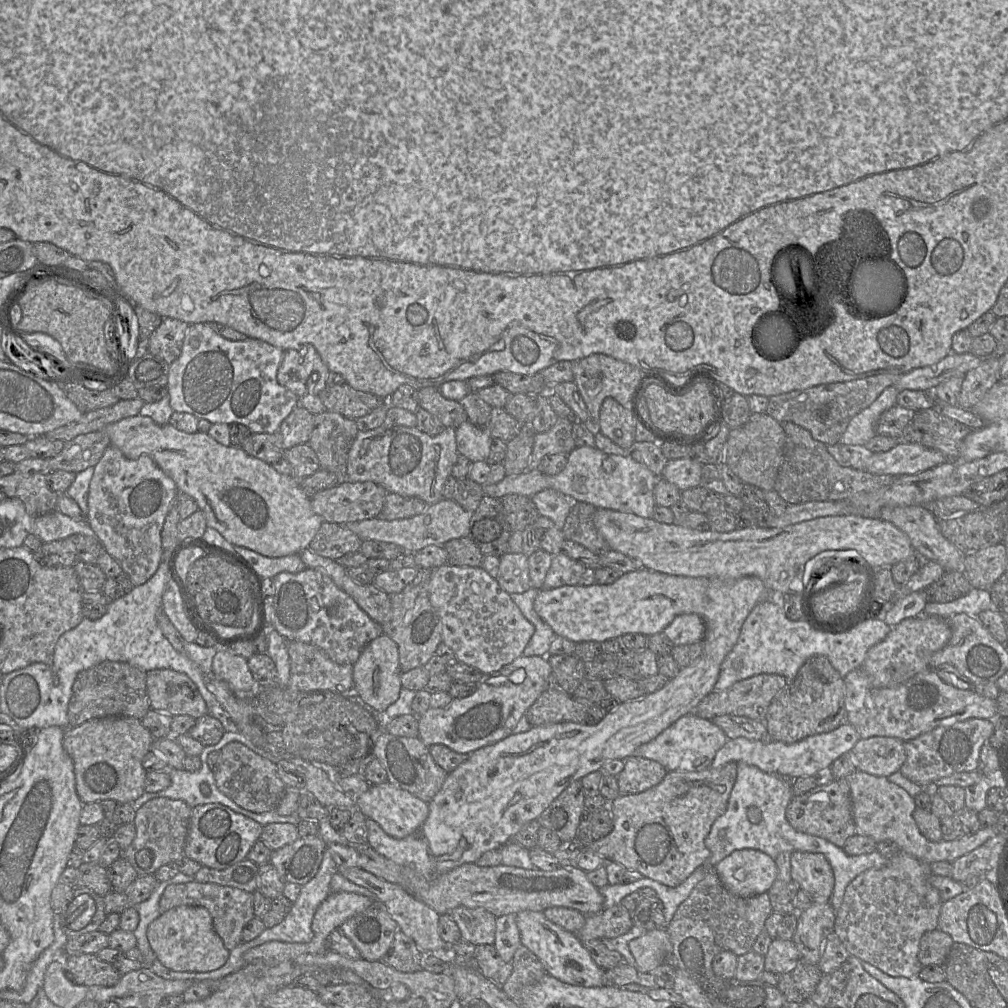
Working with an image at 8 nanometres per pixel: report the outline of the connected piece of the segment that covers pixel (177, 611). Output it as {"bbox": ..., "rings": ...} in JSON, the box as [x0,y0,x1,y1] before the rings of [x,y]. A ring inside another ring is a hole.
{"bbox":[162,579,198,643],"rings":[[[168,579],[162,595],[162,613],[164,613],[187,643],[196,641],[198,631],[188,621],[176,584]]]}

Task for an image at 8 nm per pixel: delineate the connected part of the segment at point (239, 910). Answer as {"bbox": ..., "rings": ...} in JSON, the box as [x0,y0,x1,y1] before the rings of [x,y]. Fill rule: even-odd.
{"bbox":[160,880,255,951],"rings":[[[194,880],[168,886],[160,899],[161,914],[182,905],[202,906],[208,909],[213,919],[214,930],[229,951],[243,942],[243,929],[255,917],[253,893],[216,883],[201,883]]]}

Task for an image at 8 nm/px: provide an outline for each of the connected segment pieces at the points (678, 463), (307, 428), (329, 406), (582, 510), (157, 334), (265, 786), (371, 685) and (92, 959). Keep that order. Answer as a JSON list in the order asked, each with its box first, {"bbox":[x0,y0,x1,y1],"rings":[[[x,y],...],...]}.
[{"bbox":[662,458,703,491],"rings":[[[691,458],[668,460],[662,475],[681,491],[701,486],[703,464]]]},{"bbox":[279,405,315,450],"rings":[[[297,405],[281,422],[279,434],[284,450],[307,443],[314,428],[315,415]]]},{"bbox":[319,382,385,420],"rings":[[[346,382],[326,386],[319,394],[325,409],[356,420],[385,403],[376,395],[356,390]]]},{"bbox":[562,502,610,555],"rings":[[[576,502],[566,518],[562,532],[565,539],[601,555],[609,551],[610,547],[595,527],[593,519],[596,510],[597,508],[589,503]]]},{"bbox":[148,318,189,365],"rings":[[[163,318],[148,338],[149,353],[170,365],[180,356],[188,326],[189,324],[178,319]]]},{"bbox":[215,741,286,813],"rings":[[[236,741],[225,745],[221,754],[221,764],[215,771],[219,790],[246,810],[255,813],[274,811],[286,792],[286,786],[278,775],[276,764]]]},{"bbox":[353,634,401,714],"rings":[[[381,634],[364,647],[353,664],[353,680],[358,697],[378,714],[383,714],[399,697],[401,673],[397,644],[389,636]]]},{"bbox":[62,954,121,987],"rings":[[[96,954],[66,955],[62,957],[62,961],[65,963],[67,977],[77,985],[111,987],[121,979],[121,974],[116,967],[113,964],[102,961]]]}]

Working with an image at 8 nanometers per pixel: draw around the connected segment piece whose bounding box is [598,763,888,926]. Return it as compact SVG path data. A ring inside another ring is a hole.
M746 763L737 764L737 778L729 797L727 810L713 823L705 839L706 847L710 851L707 863L677 887L668 887L643 876L635 882L608 884L598 888L604 897L604 909L621 903L625 896L641 888L652 888L663 903L665 921L668 926L679 906L688 899L693 889L708 872L714 870L715 866L732 852L742 849L759 850L774 860L781 853L810 852L823 854L829 861L834 873L835 885L830 899L830 904L834 910L841 906L847 886L859 874L869 869L882 868L887 864L888 859L884 858L877 850L868 854L849 856L843 848L823 838L797 831L786 819L787 807L794 796L791 786L793 780L763 772Z

